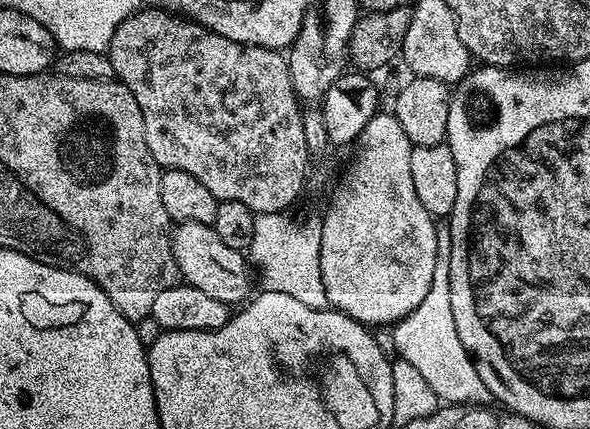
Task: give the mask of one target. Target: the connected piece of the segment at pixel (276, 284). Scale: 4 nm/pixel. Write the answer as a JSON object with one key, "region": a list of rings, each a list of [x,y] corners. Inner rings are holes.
{"region":[[[286,212],[281,214],[255,214],[256,229],[248,251],[249,261],[255,271],[258,269],[262,273],[263,283],[261,285],[265,289],[272,292],[288,292],[288,296],[296,296],[296,300],[300,300],[300,304],[308,304],[308,308],[325,310],[328,303],[324,292],[324,280],[320,276],[320,232],[322,231],[322,223],[317,217],[306,218],[301,222],[298,218],[289,218],[290,216]]]}

